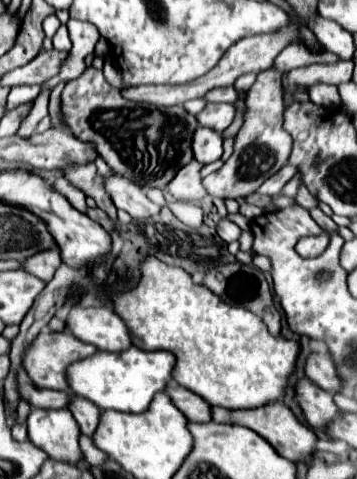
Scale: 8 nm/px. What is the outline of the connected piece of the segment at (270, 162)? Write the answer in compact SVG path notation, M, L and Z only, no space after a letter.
M271 67L259 73L255 85L251 87L251 93L247 93L245 105L247 117L235 137L233 155L217 173L211 173L203 179L203 187L207 189L207 193L219 199L249 197L263 185L263 181L267 181L287 163L291 153L291 137L283 129L283 85L281 73L277 69Z

